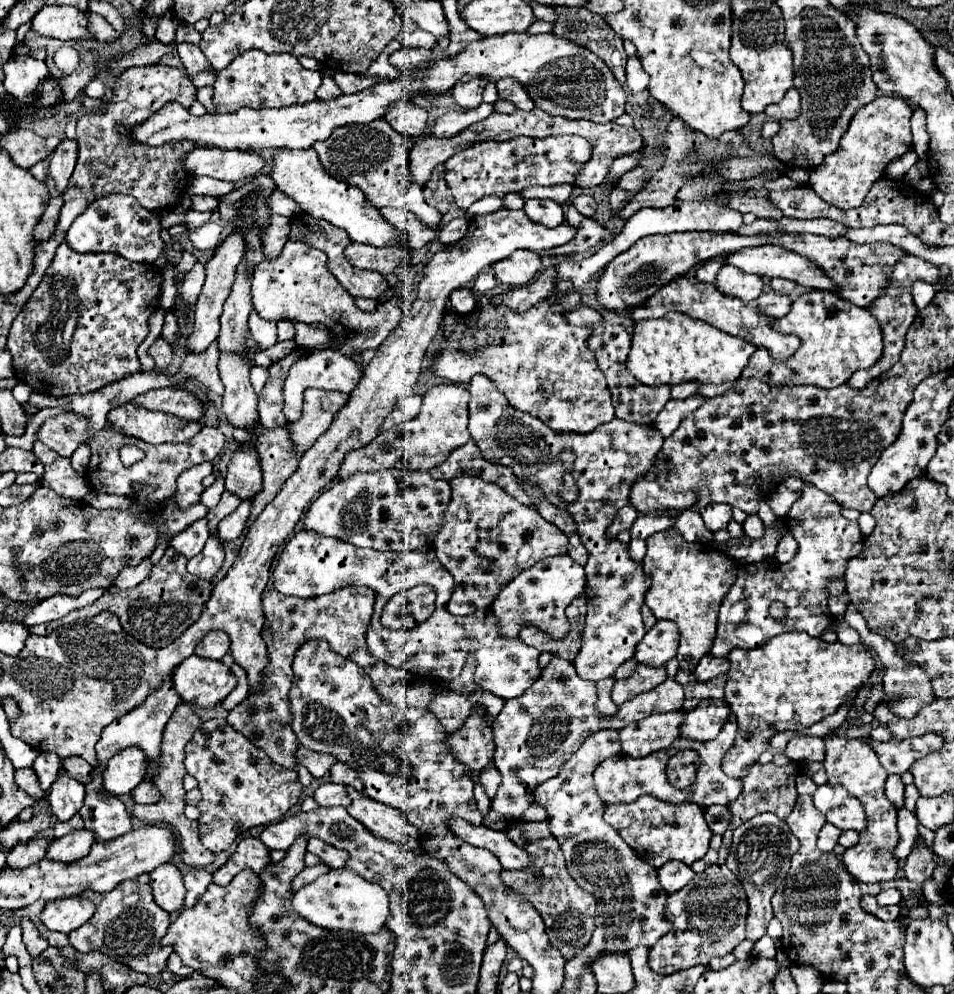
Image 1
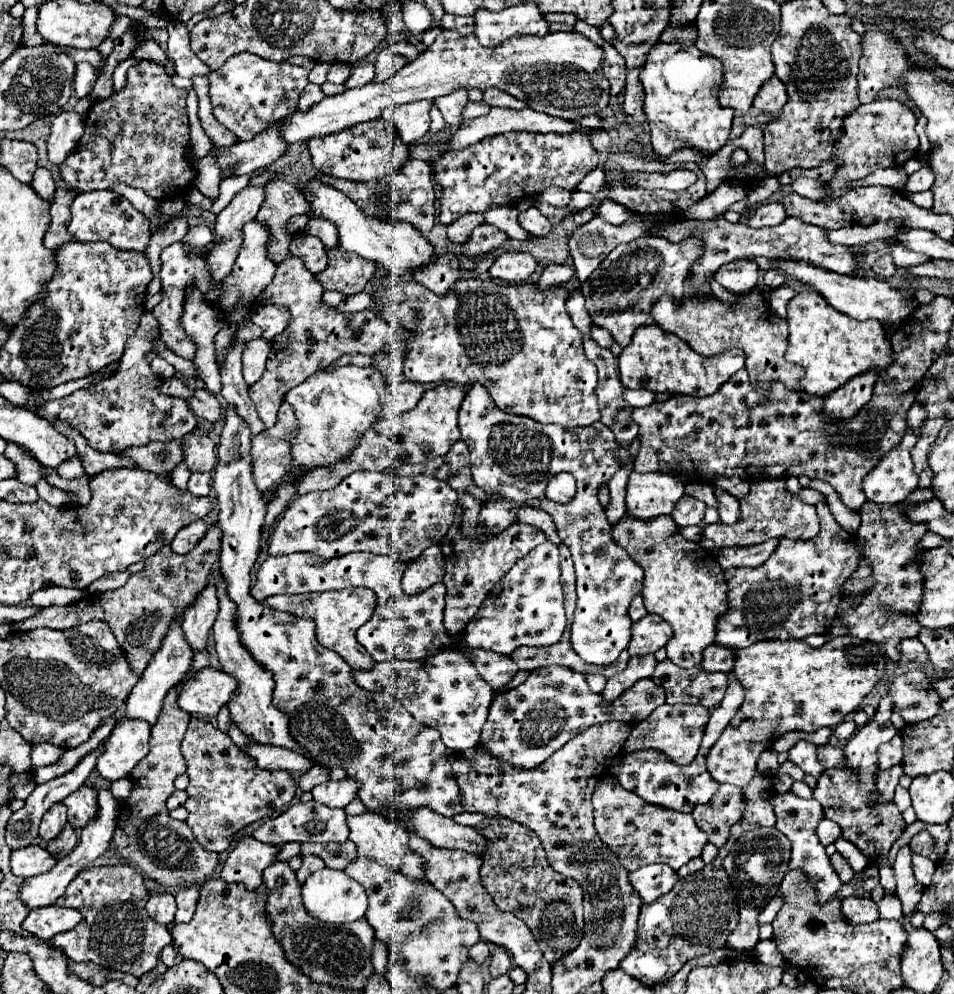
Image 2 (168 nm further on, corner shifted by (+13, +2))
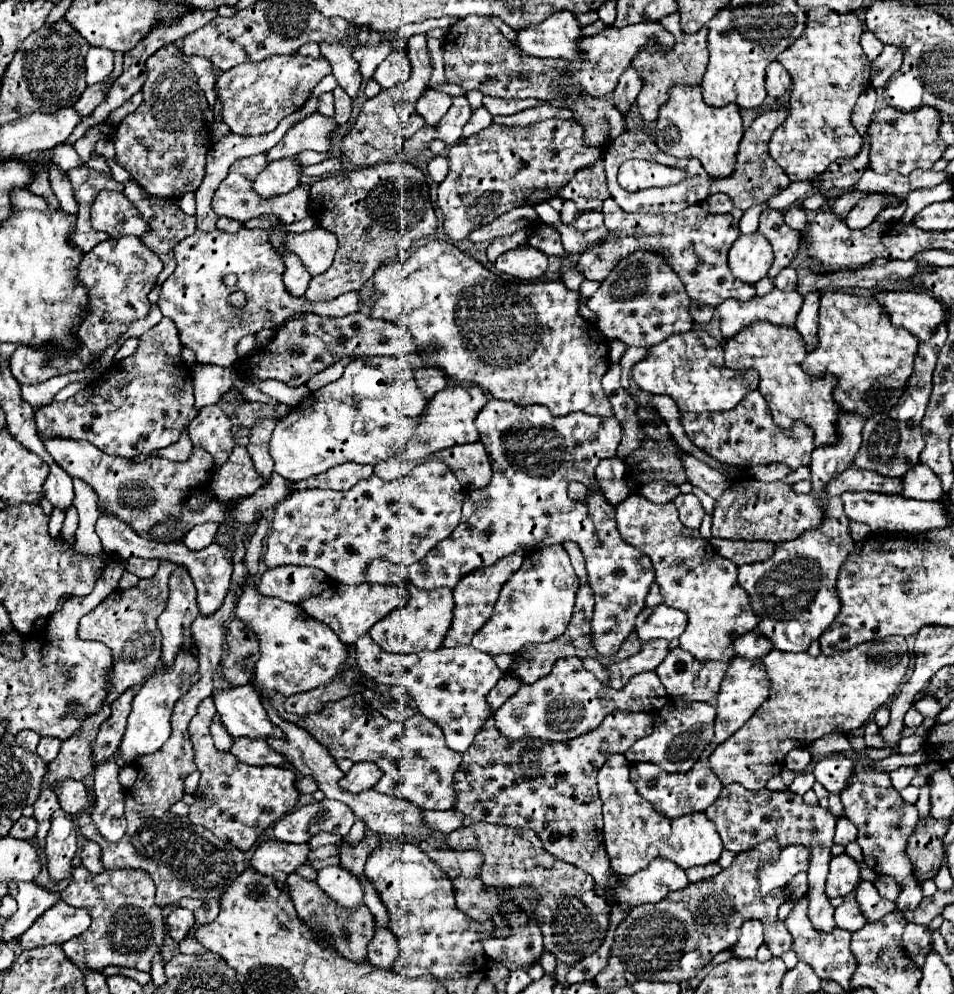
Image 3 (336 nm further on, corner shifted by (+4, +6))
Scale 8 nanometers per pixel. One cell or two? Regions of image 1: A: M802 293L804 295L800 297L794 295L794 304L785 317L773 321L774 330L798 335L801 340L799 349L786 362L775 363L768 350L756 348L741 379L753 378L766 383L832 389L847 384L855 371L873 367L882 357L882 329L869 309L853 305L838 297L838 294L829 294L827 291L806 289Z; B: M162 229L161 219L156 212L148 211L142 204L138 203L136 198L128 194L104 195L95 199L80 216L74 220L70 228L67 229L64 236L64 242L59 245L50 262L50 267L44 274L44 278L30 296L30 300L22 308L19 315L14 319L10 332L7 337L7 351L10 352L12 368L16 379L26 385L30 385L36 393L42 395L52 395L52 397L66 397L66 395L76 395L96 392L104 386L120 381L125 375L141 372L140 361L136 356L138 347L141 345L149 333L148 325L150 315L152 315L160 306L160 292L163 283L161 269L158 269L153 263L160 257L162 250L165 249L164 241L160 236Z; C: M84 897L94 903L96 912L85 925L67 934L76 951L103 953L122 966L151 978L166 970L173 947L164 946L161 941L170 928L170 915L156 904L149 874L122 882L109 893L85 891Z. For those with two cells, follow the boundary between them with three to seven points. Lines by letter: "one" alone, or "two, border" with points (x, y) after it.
A: one
B: two, border (64, 242), (78, 252), (110, 251), (130, 260), (137, 262), (145, 261), (152, 264)
C: one

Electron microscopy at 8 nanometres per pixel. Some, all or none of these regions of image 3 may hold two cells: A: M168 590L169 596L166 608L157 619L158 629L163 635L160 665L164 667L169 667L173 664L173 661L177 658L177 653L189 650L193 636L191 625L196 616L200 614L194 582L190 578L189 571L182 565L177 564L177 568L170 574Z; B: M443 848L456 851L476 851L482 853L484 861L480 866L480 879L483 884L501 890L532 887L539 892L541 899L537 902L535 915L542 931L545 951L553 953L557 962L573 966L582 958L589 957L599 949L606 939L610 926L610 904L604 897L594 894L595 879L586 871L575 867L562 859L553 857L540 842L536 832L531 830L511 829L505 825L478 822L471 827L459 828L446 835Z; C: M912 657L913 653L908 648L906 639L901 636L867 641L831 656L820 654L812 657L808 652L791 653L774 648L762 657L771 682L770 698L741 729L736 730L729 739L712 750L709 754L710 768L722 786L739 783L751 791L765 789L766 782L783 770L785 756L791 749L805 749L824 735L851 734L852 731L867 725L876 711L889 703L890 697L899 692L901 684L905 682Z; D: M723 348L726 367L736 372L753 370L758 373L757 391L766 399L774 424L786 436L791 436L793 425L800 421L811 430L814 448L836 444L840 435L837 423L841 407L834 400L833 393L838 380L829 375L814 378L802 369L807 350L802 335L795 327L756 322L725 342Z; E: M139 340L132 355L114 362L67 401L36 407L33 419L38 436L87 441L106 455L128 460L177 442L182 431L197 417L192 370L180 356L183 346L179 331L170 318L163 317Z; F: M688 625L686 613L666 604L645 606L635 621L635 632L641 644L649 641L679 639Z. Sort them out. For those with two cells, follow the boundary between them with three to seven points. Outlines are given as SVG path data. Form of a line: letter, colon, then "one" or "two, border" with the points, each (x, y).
A: one
B: one
C: one
D: one
E: one
F: one

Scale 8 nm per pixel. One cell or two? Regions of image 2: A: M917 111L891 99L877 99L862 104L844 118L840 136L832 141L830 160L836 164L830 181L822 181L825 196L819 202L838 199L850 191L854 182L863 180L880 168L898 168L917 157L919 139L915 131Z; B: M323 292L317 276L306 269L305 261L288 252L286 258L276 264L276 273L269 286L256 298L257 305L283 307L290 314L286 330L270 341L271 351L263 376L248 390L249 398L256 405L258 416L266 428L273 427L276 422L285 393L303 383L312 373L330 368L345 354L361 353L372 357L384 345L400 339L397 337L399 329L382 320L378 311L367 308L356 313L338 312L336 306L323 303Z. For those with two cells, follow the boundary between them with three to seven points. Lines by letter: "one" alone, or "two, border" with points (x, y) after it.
A: one
B: one

